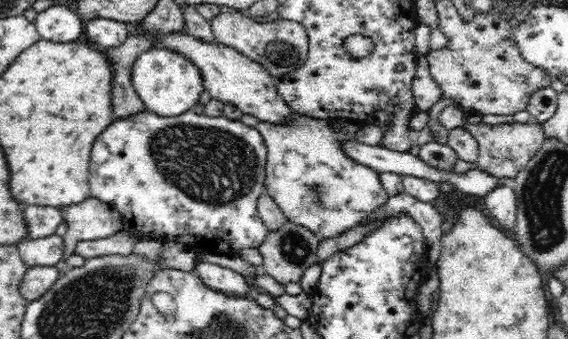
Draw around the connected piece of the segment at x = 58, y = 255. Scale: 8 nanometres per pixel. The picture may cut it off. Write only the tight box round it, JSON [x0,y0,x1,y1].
[16,234,63,267]

